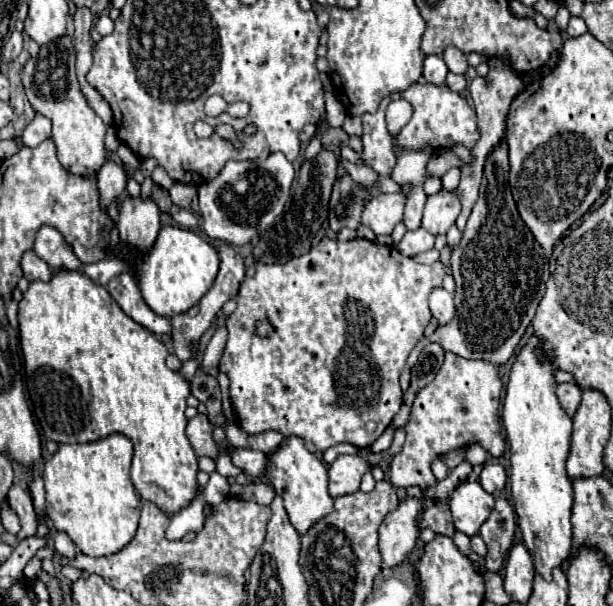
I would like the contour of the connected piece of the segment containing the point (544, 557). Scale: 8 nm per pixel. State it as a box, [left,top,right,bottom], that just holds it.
[501,337,573,579]

